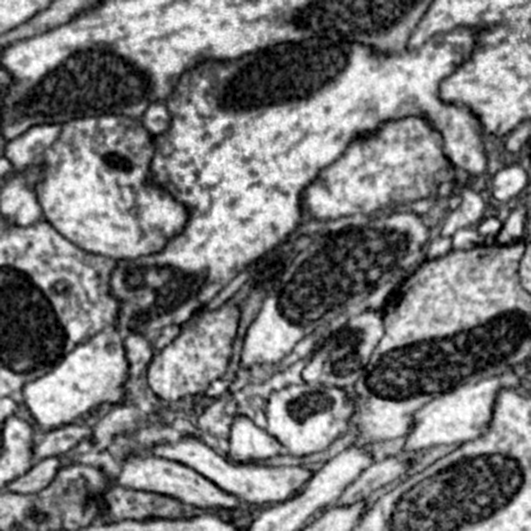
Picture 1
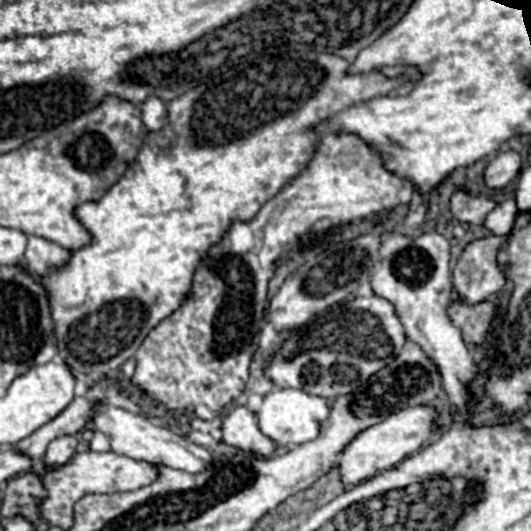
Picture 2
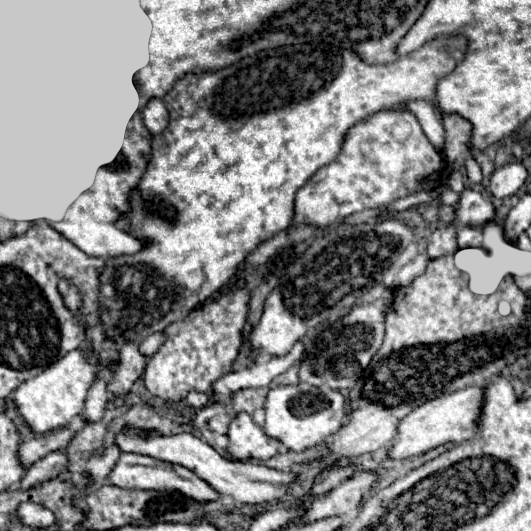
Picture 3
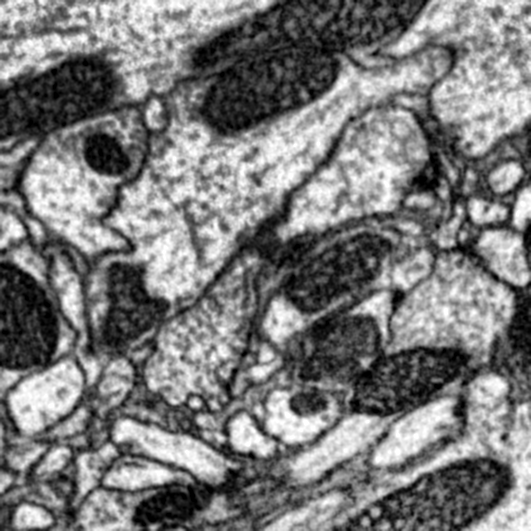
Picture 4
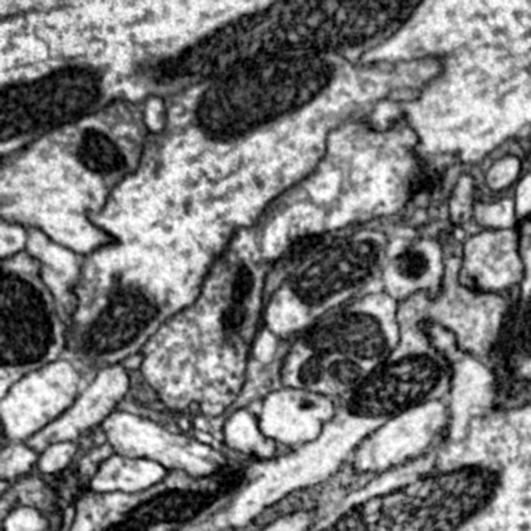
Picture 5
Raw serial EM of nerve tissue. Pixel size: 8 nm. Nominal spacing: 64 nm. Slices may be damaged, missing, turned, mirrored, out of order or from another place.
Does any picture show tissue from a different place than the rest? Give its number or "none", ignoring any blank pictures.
none

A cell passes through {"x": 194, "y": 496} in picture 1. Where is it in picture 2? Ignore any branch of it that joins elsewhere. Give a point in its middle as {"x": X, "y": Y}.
{"x": 90, "y": 472}

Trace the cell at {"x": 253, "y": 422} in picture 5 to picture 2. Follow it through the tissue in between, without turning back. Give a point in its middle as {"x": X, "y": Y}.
{"x": 241, "y": 431}

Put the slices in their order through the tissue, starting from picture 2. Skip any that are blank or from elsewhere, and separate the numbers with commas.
2, 5, 4, 3, 1

